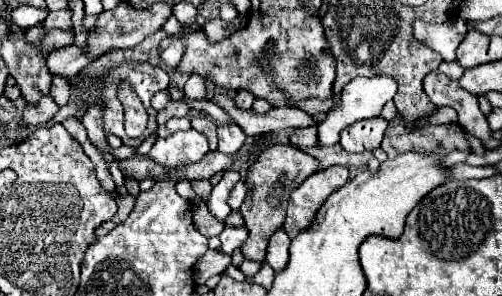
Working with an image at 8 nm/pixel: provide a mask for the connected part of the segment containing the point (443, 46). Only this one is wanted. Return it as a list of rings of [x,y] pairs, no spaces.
[[[453,18],[445,24],[427,24],[423,20],[413,22],[413,38],[421,40],[431,50],[439,52],[443,60],[453,62],[455,50],[467,34],[467,24],[461,18]]]

